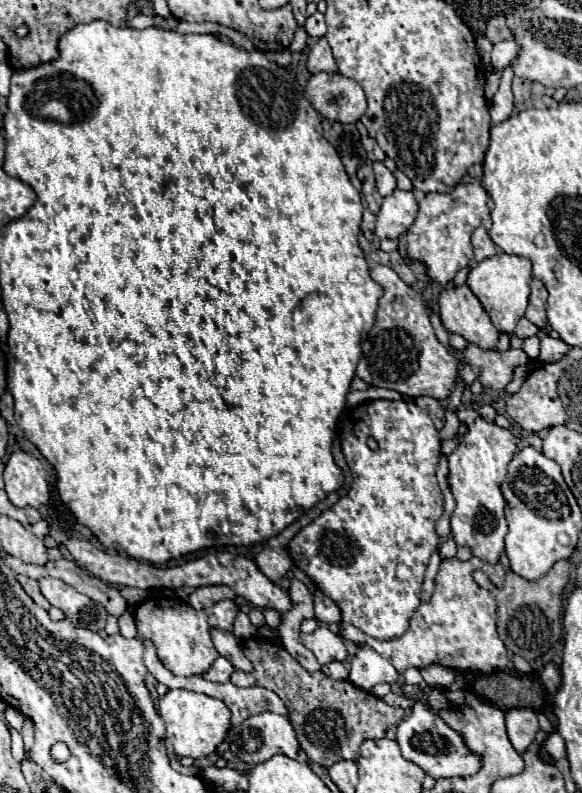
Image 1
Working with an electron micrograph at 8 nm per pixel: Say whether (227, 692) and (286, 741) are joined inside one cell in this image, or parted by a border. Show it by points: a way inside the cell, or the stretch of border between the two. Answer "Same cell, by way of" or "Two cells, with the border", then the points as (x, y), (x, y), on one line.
Two cells, with the border (231, 726), (237, 727), (244, 719), (265, 713), (266, 711), (289, 717)

